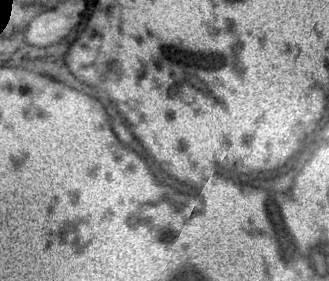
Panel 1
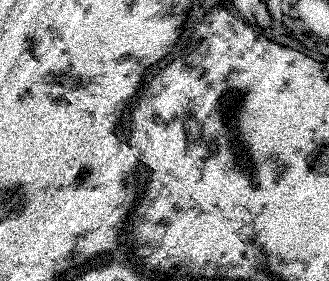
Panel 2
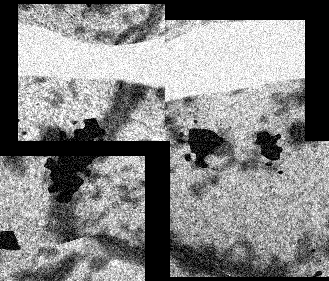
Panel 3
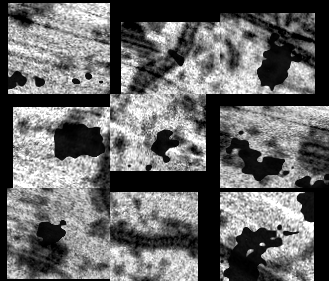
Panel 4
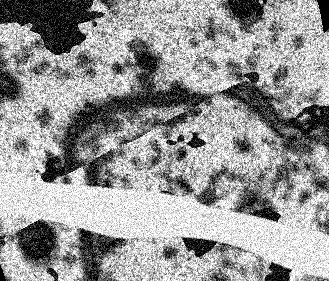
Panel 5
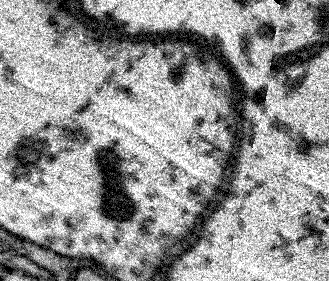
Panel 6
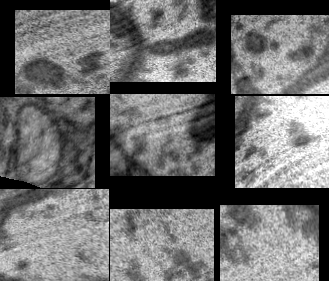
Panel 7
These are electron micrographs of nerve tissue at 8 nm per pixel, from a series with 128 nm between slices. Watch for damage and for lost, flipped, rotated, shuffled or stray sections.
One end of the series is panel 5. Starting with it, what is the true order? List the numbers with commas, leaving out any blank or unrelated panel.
5, 4, 3, 1, 2, 7, 6

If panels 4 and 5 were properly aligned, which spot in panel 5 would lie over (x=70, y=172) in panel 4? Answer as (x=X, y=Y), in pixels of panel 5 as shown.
(x=105, y=77)

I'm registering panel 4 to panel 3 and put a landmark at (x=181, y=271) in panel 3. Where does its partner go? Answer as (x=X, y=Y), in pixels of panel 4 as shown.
(x=128, y=255)

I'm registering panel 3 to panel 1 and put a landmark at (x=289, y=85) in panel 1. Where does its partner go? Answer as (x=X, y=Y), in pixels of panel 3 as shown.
(x=181, y=208)

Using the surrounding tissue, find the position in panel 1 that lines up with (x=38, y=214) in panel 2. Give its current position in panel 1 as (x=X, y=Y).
(x=216, y=255)

